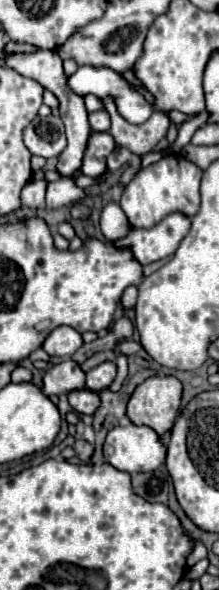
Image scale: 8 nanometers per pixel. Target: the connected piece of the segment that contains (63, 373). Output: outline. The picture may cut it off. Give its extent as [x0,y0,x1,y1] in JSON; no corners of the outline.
[40,359,86,397]

